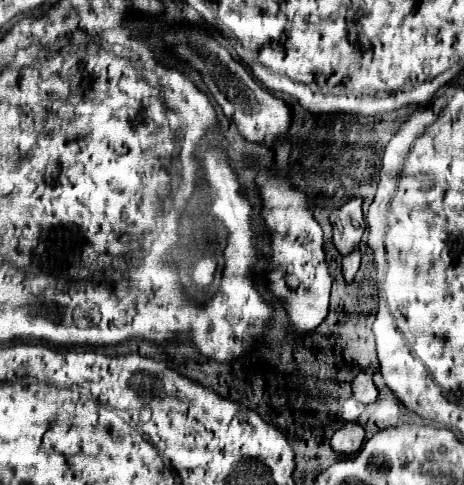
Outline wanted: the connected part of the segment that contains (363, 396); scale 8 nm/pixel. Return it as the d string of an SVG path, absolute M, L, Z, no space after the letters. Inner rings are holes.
M360 372L354 380L352 380L352 396L364 404L372 404L378 396L378 390L370 378L370 374Z

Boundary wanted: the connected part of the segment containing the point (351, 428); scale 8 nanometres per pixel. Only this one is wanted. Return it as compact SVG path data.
M348 422L334 432L330 446L340 456L354 456L360 450L362 440L364 440L364 428L354 422Z

